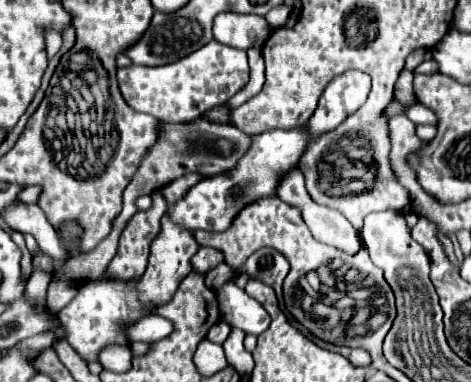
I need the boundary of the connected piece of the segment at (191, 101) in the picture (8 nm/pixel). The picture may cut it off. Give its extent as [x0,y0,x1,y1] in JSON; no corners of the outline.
[118,41,248,123]

